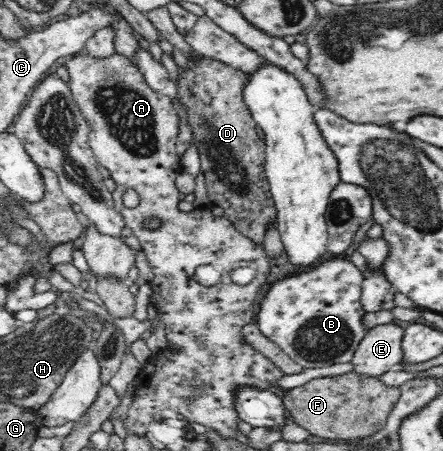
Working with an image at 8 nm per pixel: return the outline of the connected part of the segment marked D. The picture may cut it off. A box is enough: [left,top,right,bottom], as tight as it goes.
[172,53,277,245]

